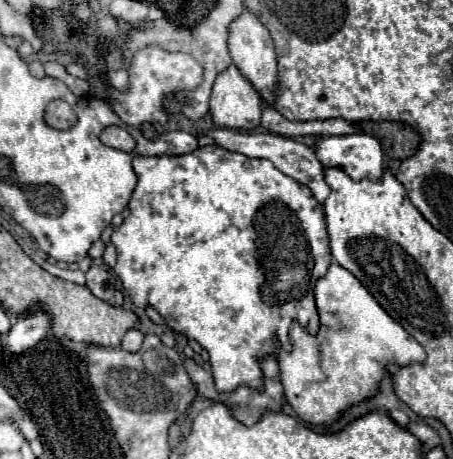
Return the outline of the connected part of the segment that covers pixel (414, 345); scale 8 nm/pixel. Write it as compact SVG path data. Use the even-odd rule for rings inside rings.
M331 262L329 272L317 280L314 289L321 316L317 336L309 336L299 324L293 324L289 332L293 352L287 354L277 346L277 362L285 398L297 416L310 425L327 428L347 408L379 392L381 380L389 376L389 364L409 366L423 362L427 354L401 324L383 312L371 292L343 266Z

